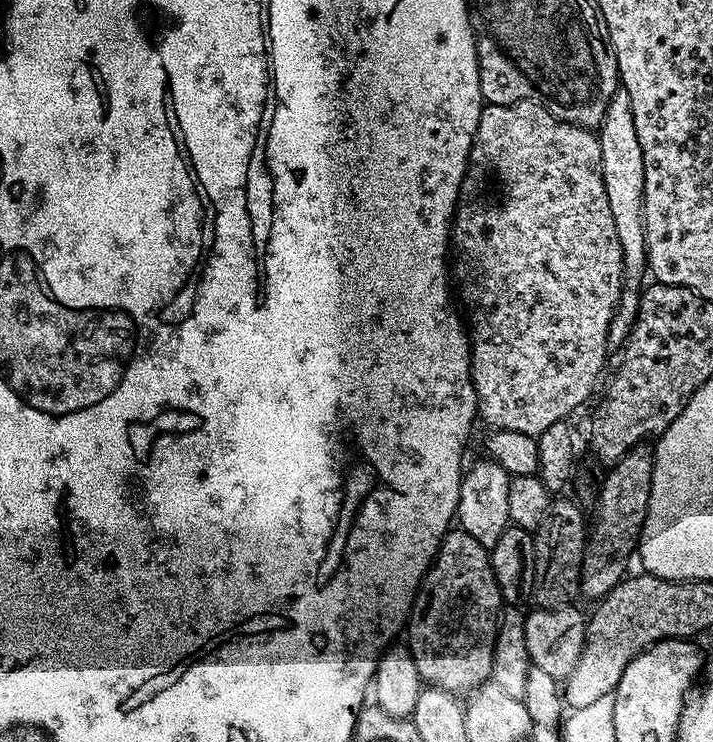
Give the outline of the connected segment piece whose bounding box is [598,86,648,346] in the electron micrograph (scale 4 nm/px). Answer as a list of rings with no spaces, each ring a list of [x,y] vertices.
[[[621,86],[606,106],[604,120],[598,129],[602,150],[602,178],[606,186],[606,202],[610,202],[610,214],[614,214],[614,230],[618,230],[618,242],[622,242],[624,263],[624,291],[620,293],[620,305],[610,322],[608,343],[623,345],[627,340],[636,311],[640,305],[640,279],[646,276],[648,251],[644,233],[644,163],[642,142],[638,142],[638,130],[634,130],[634,110],[630,106],[630,94]]]

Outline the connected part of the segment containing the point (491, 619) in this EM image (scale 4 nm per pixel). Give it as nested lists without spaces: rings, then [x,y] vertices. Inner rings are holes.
[[[450,530],[436,551],[428,573],[420,581],[406,621],[406,647],[412,653],[414,666],[418,666],[421,681],[453,694],[471,694],[489,683],[496,645],[496,625],[501,611],[502,597],[494,578],[489,549],[483,548],[478,538],[470,538],[470,534],[463,530]]]

